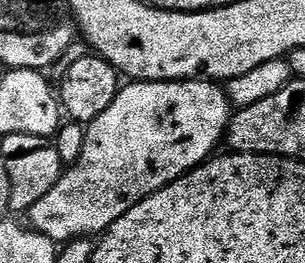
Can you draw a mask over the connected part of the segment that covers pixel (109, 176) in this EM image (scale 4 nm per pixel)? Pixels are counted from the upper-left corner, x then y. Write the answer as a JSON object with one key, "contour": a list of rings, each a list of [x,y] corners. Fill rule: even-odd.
{"contour":[[[203,78],[125,83],[114,102],[110,102],[110,110],[98,114],[98,118],[87,125],[78,162],[61,172],[60,180],[54,182],[53,188],[39,202],[34,202],[34,206],[30,206],[26,214],[27,223],[38,234],[55,240],[60,246],[70,240],[96,238],[107,233],[112,224],[118,222],[122,214],[134,210],[138,202],[170,186],[178,177],[203,164],[217,151],[215,148],[222,144],[228,131],[228,108],[227,91],[219,83]]]}

